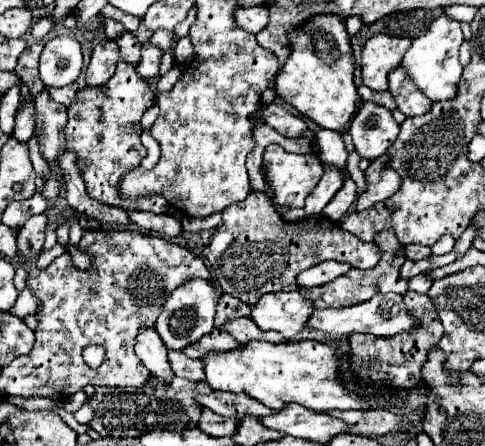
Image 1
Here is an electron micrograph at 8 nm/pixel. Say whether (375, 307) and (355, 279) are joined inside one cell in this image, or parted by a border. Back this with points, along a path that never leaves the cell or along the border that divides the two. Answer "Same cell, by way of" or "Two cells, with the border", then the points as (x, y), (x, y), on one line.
Two cells, with the border (315, 309), (336, 309), (353, 306), (354, 304), (366, 302), (366, 300), (373, 298), (374, 296), (376, 296), (376, 294), (396, 293), (403, 295)

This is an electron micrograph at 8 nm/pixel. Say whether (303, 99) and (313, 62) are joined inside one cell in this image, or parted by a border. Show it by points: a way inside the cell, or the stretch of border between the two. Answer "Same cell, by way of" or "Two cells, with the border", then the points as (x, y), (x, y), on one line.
Same cell, by way of (308, 81)

